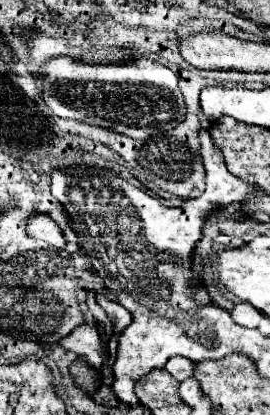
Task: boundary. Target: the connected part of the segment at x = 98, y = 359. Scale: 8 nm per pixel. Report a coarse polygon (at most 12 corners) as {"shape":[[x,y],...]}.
{"shape":[[95,325],[75,327],[61,347],[109,365],[107,343]]}

